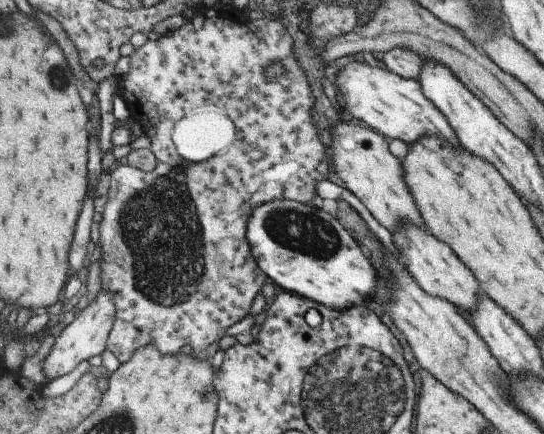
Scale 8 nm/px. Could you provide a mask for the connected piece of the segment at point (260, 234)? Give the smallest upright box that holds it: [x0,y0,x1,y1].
[247,200,377,312]

